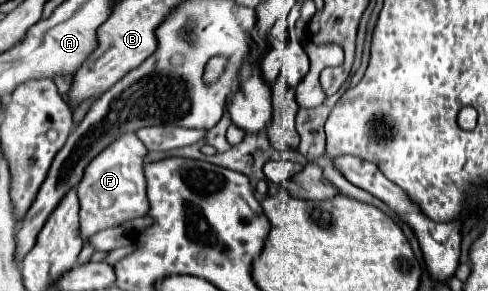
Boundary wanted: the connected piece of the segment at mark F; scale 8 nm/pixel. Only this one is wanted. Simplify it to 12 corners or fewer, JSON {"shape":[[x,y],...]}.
{"shape":[[135,133],[121,135],[85,169],[79,263],[87,237],[147,213]]}

